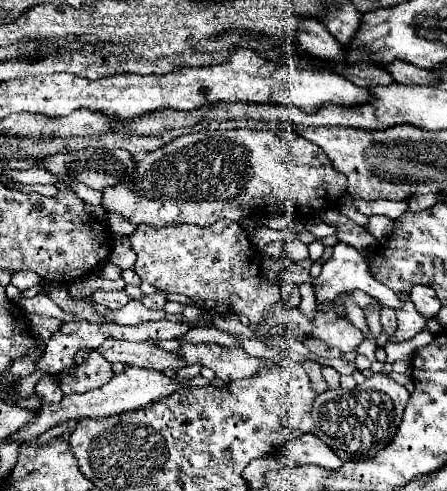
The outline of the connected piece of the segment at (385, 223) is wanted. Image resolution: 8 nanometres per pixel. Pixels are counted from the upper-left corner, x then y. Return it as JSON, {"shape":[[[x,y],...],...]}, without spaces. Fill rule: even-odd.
{"shape":[[[371,216],[369,218],[369,224],[367,224],[367,230],[377,238],[385,238],[389,236],[389,232],[393,230],[393,220],[389,220],[387,216]]]}

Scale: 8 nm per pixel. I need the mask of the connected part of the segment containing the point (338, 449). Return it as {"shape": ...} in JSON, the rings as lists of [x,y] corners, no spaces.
{"shape":[[[385,370],[373,374],[363,384],[353,390],[327,390],[317,396],[313,404],[313,422],[315,434],[343,460],[365,460],[383,450],[401,424],[401,416],[405,404],[409,400],[409,392],[405,386],[397,384]]]}

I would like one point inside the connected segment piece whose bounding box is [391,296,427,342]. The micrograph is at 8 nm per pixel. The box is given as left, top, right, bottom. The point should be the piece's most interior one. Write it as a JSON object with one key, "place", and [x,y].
{"place":[409,321]}

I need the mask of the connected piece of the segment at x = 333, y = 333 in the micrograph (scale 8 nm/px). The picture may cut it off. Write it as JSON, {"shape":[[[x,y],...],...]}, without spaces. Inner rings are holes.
{"shape":[[[333,306],[315,312],[311,336],[323,340],[327,346],[339,348],[341,352],[353,352],[363,342],[363,334],[347,318],[339,318],[333,312]]]}

